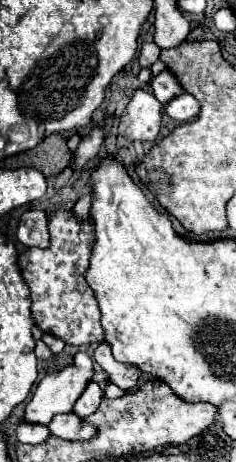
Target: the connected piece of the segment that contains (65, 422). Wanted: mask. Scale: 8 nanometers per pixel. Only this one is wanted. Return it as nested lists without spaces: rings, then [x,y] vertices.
[[[74,413],[56,415],[52,419],[52,423],[48,425],[48,429],[54,437],[68,439],[68,441],[88,441],[88,439],[94,439],[98,433],[96,427],[92,427],[90,423],[86,423],[84,419],[80,419]]]

